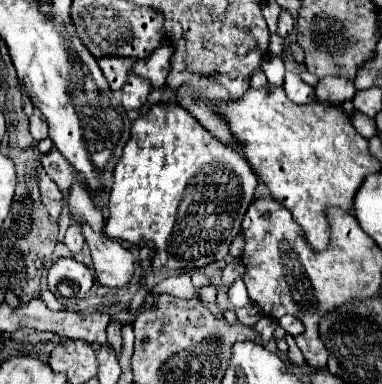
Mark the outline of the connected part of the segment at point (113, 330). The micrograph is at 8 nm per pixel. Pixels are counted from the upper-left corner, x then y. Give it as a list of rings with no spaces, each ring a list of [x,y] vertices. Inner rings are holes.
[[[111,322],[111,324],[107,326],[107,342],[113,346],[115,354],[121,356],[121,324]]]

